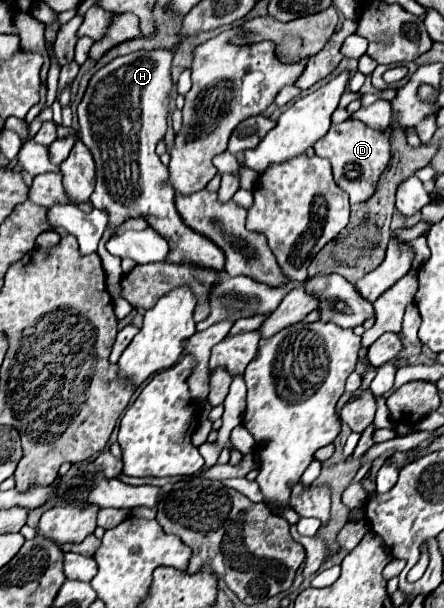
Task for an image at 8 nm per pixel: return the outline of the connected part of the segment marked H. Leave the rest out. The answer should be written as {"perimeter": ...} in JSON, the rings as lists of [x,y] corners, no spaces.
{"perimeter":[[[167,49],[137,51],[131,55],[113,59],[109,65],[105,65],[91,77],[85,97],[79,103],[79,111],[77,111],[81,141],[89,147],[97,165],[97,185],[89,201],[95,209],[101,209],[107,213],[109,223],[105,231],[115,231],[129,219],[145,219],[151,229],[155,229],[159,235],[163,235],[169,241],[171,253],[167,257],[167,263],[175,263],[175,265],[191,263],[197,267],[221,271],[223,253],[209,239],[203,239],[199,233],[191,231],[179,219],[179,213],[175,211],[175,203],[173,203],[175,189],[169,185],[169,169],[159,161],[155,153],[159,139],[163,139],[167,131],[167,115],[169,115],[167,103],[169,103],[169,93],[173,91],[171,71],[169,71],[171,59],[173,59],[173,53]]]}

